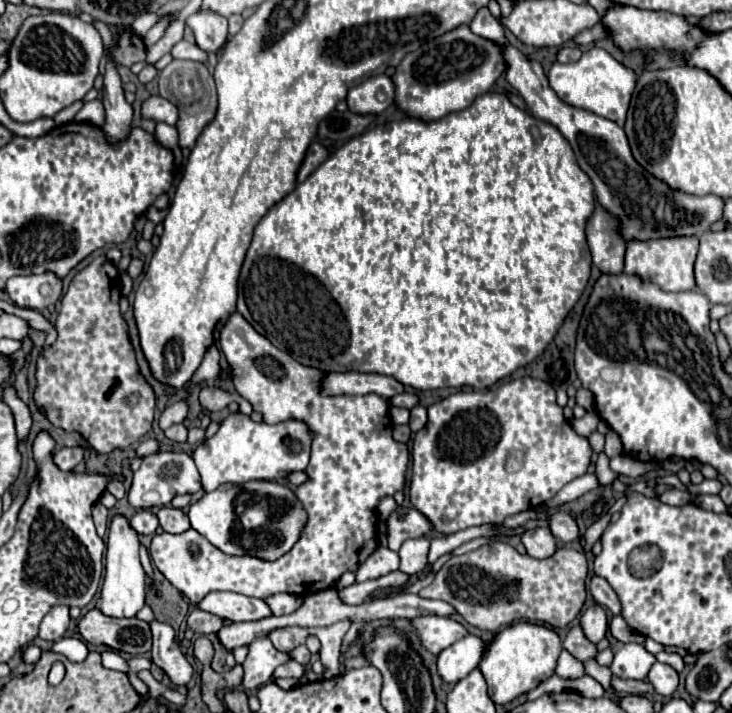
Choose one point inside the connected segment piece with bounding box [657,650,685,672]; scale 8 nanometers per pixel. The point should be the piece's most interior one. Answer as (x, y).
(673, 659)

